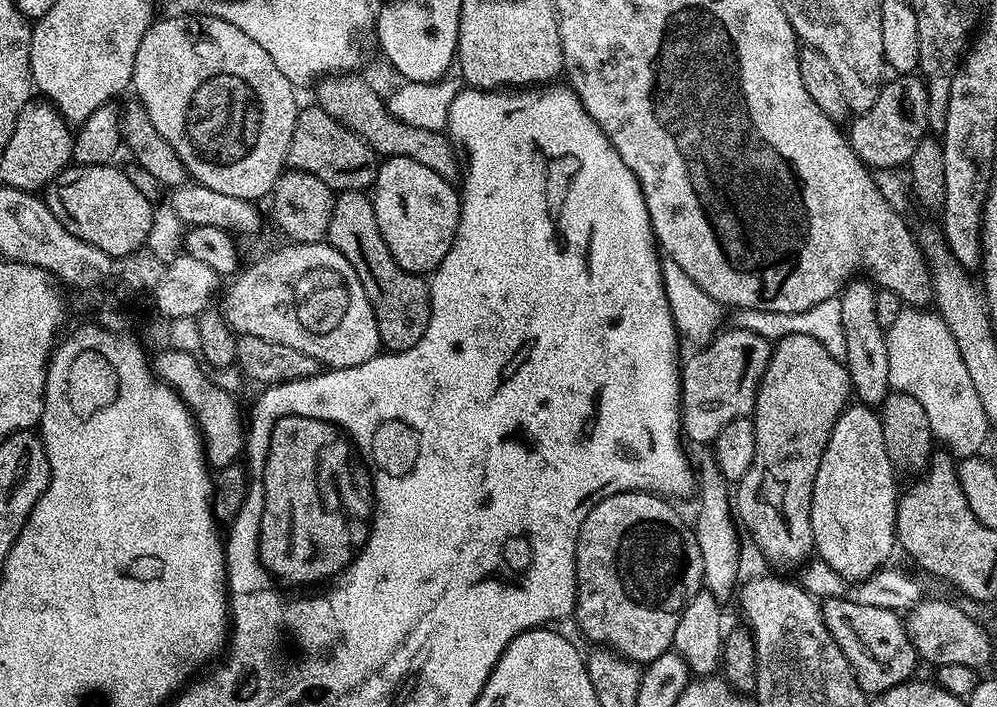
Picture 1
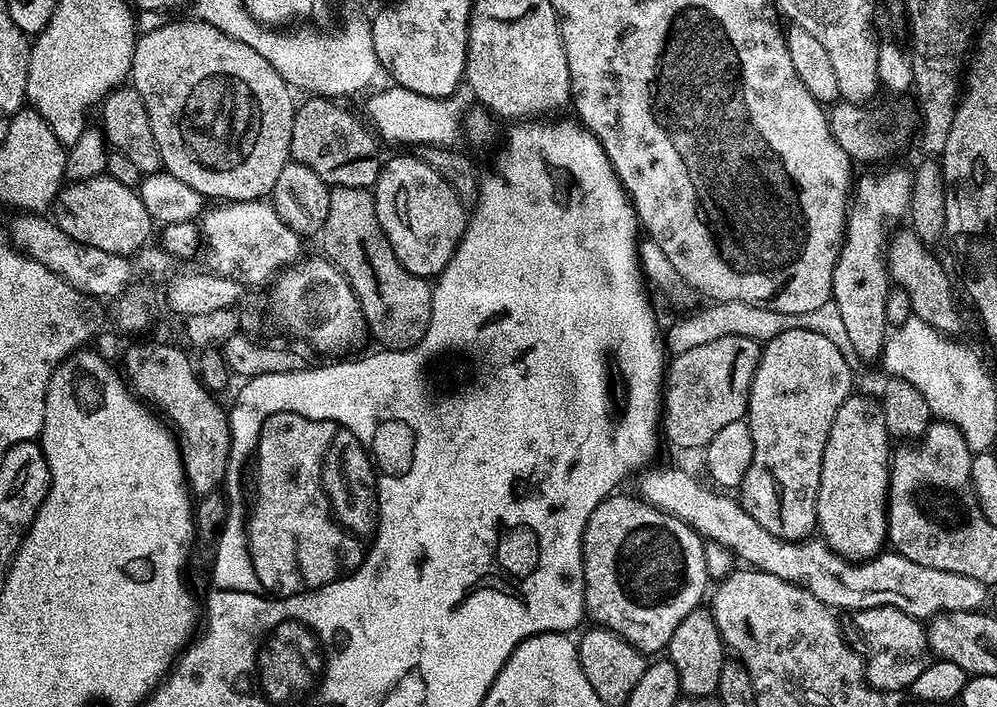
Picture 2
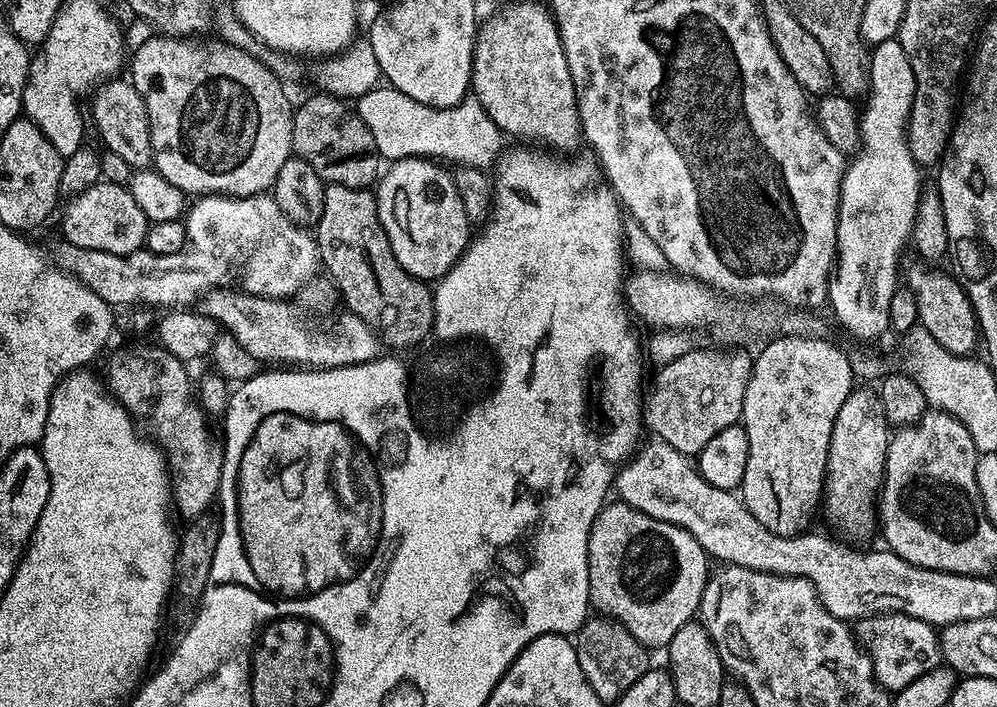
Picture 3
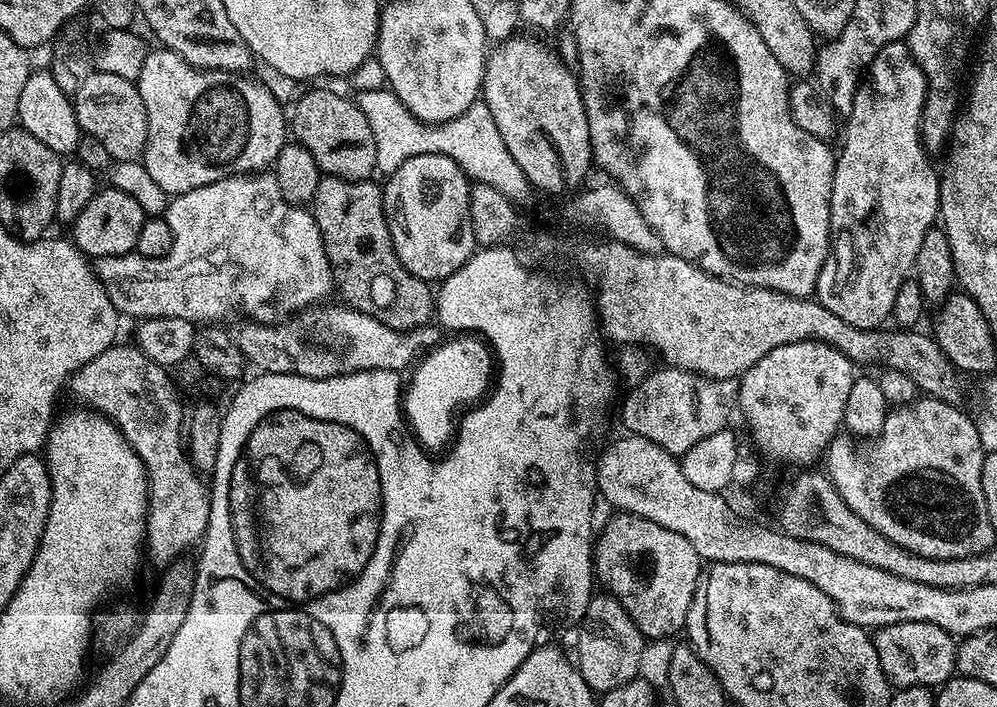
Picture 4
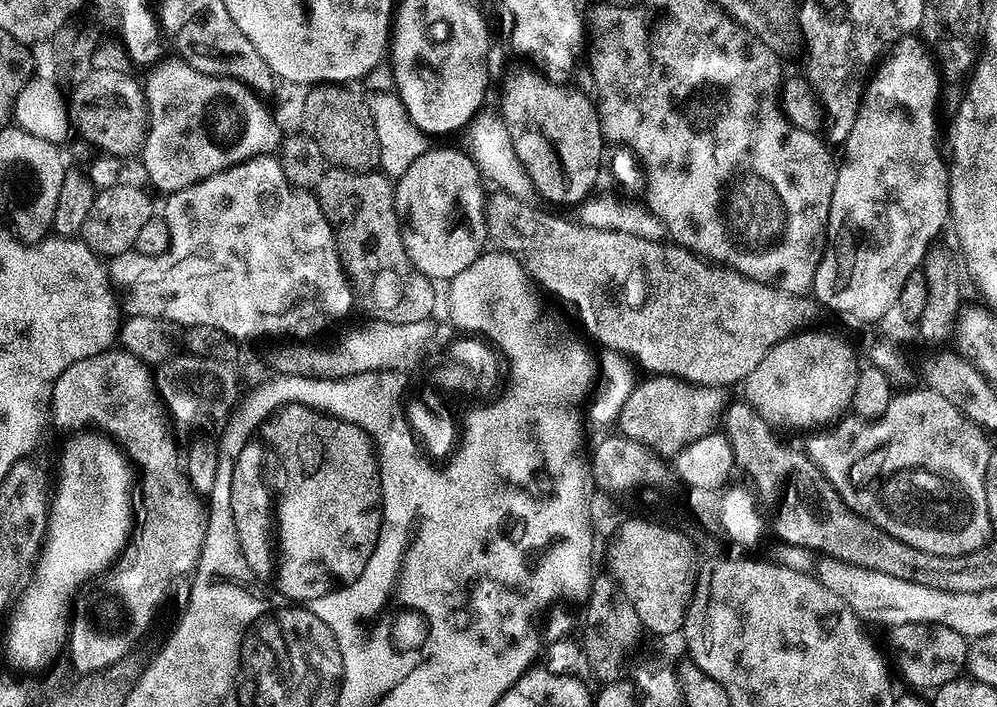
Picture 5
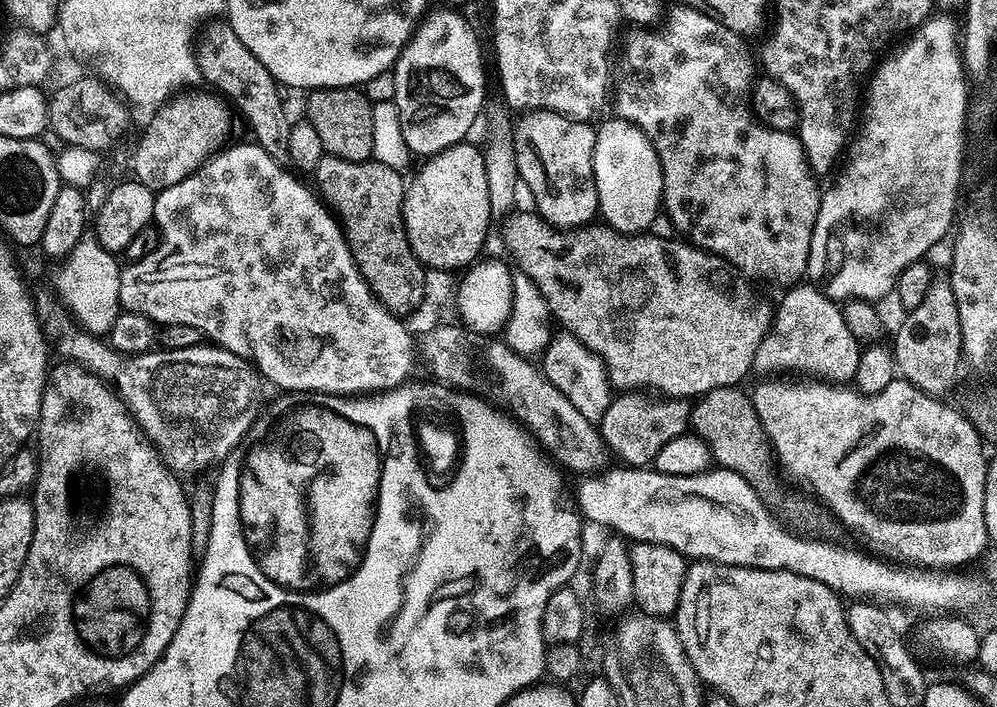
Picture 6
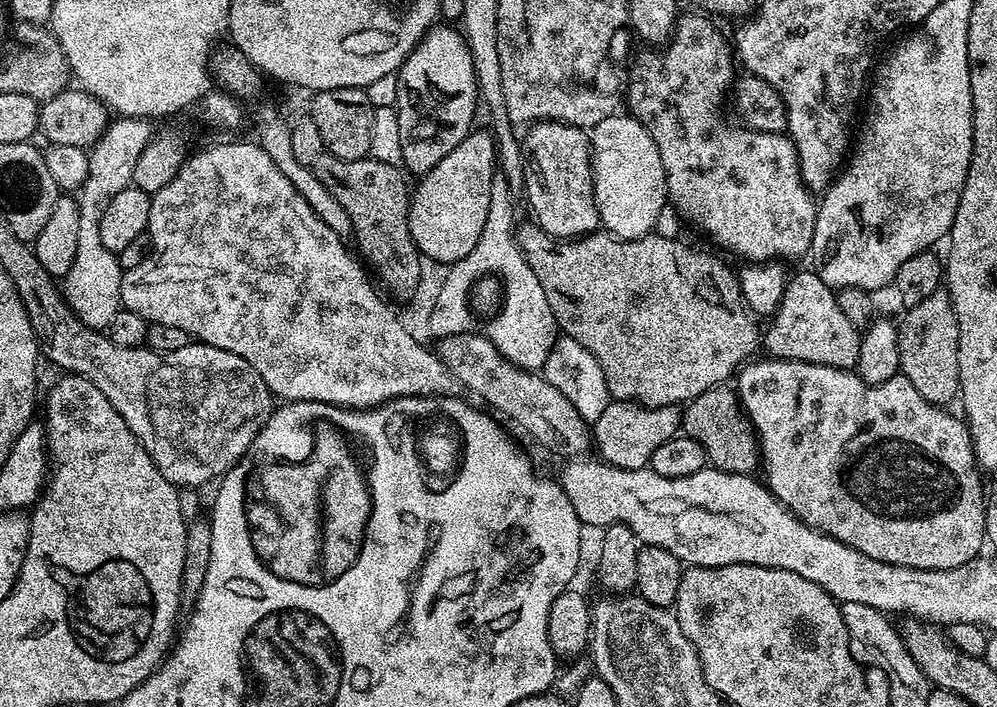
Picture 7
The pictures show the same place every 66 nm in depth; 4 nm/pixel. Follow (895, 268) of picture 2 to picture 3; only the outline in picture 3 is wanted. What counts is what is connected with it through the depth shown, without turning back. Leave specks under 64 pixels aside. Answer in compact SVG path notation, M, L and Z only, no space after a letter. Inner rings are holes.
M947 271L912 272L906 280L907 287L912 289L914 298L918 298L918 324L950 354L955 356L972 356L981 343L980 325L976 323L976 315L972 309L966 290L956 281L956 277Z

